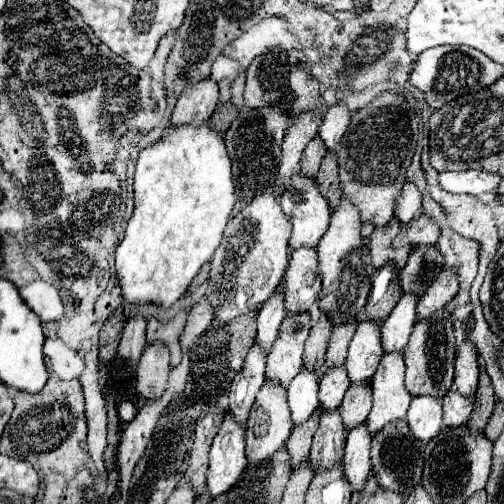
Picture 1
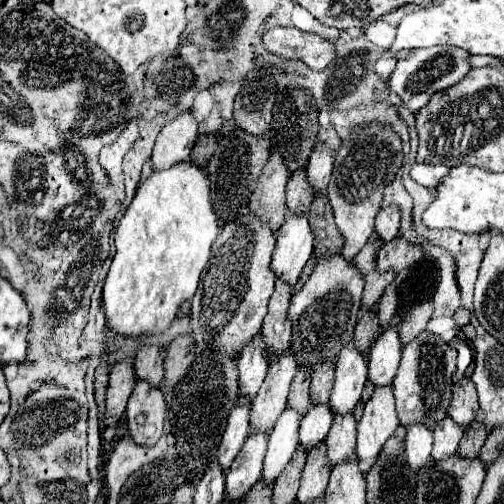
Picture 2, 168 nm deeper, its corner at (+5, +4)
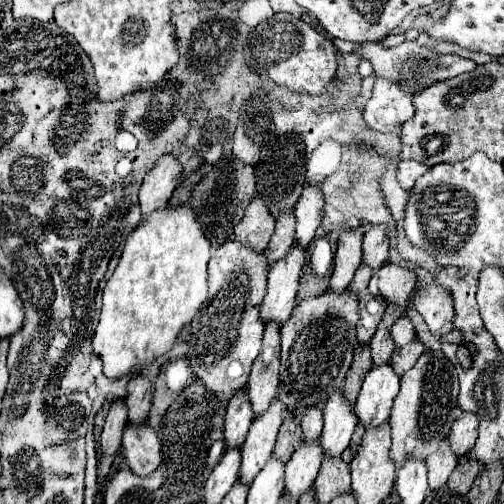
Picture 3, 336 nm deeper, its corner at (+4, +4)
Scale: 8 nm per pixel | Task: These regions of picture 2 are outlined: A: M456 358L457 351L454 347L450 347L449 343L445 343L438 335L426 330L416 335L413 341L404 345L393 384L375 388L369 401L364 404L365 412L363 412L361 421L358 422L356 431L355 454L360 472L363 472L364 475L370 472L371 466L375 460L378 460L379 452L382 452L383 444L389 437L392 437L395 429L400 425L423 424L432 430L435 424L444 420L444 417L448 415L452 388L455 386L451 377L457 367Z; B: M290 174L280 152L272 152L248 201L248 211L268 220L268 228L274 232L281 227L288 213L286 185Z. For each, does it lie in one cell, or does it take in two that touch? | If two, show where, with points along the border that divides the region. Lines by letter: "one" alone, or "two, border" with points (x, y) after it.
A: two, border (393, 384), (395, 415), (400, 424)
B: one

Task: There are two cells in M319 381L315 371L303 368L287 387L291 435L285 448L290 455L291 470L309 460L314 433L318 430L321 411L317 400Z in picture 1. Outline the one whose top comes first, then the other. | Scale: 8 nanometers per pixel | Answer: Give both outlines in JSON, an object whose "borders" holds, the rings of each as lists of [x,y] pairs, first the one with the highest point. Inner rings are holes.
{"borders":[[[[303,368],[287,387],[287,398],[291,430],[299,428],[310,420],[315,411],[319,410],[317,400],[319,381],[315,371]]],[[[317,410],[310,416],[310,420],[300,424],[299,428],[291,430],[291,435],[285,443],[285,448],[290,455],[291,470],[299,469],[302,462],[309,460],[311,443],[314,433],[318,430],[321,415],[321,411]]]]}

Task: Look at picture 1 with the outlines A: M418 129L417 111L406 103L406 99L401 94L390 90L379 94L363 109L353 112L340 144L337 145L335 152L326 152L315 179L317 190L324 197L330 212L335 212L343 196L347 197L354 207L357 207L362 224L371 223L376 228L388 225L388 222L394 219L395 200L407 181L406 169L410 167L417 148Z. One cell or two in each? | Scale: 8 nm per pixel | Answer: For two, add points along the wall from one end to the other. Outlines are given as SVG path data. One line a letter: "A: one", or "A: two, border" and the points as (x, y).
A: two, border (336, 151), (337, 174), (342, 195)

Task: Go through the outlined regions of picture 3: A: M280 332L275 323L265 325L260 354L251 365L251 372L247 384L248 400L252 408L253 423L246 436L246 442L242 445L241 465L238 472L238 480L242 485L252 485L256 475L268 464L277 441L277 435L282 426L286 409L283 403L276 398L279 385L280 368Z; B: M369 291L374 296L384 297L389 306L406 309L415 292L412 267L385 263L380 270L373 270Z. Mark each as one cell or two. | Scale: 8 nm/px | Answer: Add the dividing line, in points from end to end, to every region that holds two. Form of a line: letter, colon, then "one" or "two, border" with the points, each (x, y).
A: two, border (275, 398), (265, 410), (253, 420)
B: one

